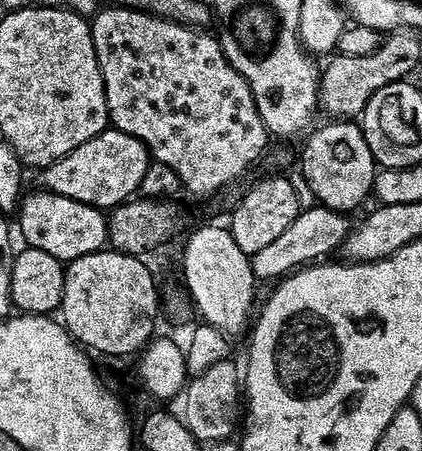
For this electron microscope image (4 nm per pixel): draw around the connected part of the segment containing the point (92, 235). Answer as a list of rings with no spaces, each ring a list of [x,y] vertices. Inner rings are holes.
[[[37,190],[31,196],[21,197],[17,205],[16,228],[22,231],[25,243],[36,250],[44,250],[52,254],[52,258],[69,262],[84,254],[101,252],[108,244],[107,213],[96,206],[88,206],[84,202],[76,202],[76,198],[64,198],[64,194],[56,194],[45,190]]]

